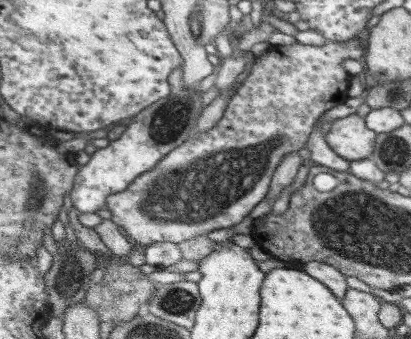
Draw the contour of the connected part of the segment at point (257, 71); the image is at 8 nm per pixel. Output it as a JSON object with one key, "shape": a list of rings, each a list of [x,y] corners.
{"shape":[[[357,36],[338,43],[325,41],[324,45],[320,45],[320,47],[302,45],[300,43],[286,46],[270,44],[270,48],[264,55],[255,57],[250,74],[245,78],[246,82],[236,89],[236,93],[231,97],[222,118],[214,127],[205,133],[201,133],[202,136],[194,136],[191,141],[178,146],[177,149],[167,154],[158,165],[135,180],[134,184],[131,185],[127,191],[114,194],[108,198],[107,208],[111,211],[113,216],[112,221],[118,227],[122,227],[122,229],[137,242],[140,248],[152,245],[156,242],[174,242],[180,244],[186,240],[210,234],[210,232],[214,232],[214,230],[231,228],[236,224],[240,224],[244,218],[248,217],[254,207],[266,197],[268,187],[270,187],[270,182],[272,182],[272,174],[274,174],[274,169],[279,163],[279,160],[286,153],[302,150],[305,146],[305,142],[309,141],[309,136],[312,134],[314,127],[319,126],[319,122],[322,122],[322,114],[326,114],[326,110],[334,110],[334,106],[342,106],[342,103],[346,102],[347,98],[350,98],[349,88],[350,81],[353,80],[353,77],[350,75],[350,70],[346,70],[346,58],[361,61],[363,55],[364,49]]]}

